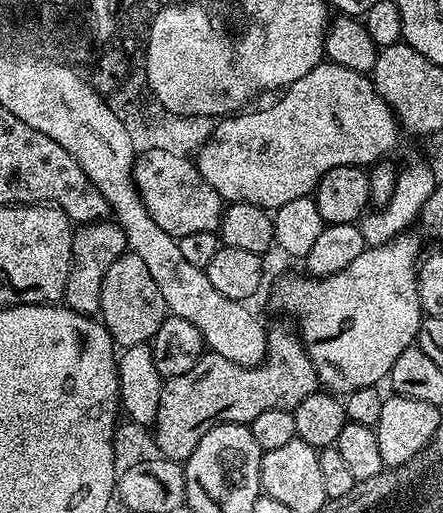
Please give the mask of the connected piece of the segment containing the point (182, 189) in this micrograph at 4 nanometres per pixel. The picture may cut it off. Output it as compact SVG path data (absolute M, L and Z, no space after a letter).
M145 149L132 166L132 178L146 211L150 211L154 223L171 237L179 239L194 231L216 233L219 230L226 202L206 183L195 160L168 150Z

